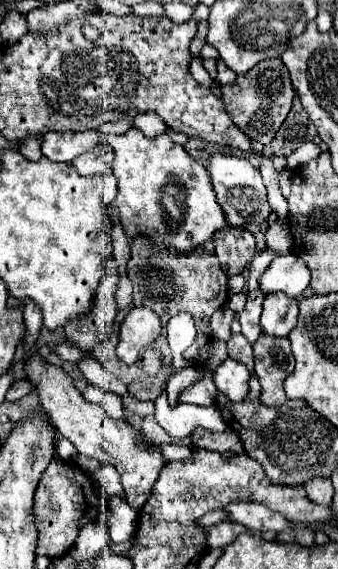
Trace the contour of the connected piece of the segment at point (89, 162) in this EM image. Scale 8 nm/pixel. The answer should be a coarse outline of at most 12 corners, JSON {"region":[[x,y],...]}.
{"region":[[95,146],[73,160],[83,176],[107,174],[113,150]]}

